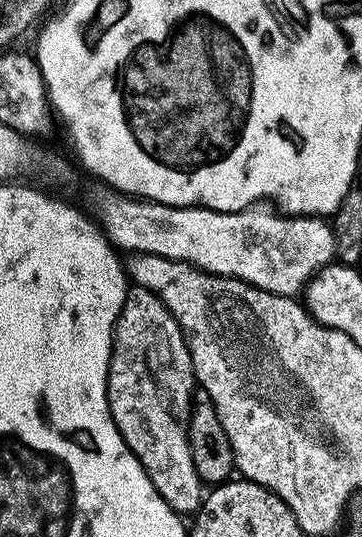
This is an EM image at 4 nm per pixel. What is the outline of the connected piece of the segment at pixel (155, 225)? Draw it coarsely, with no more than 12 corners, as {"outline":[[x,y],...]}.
{"outline":[[110,187],[90,212],[116,250],[298,298],[334,228],[271,207],[182,209]]}

